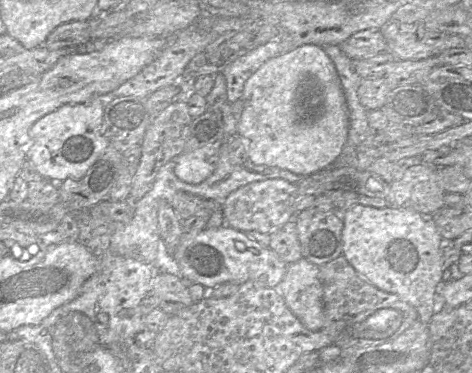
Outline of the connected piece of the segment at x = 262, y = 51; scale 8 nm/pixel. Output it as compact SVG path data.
M272 39L263 45L251 50L237 58L220 72L226 82L226 98L231 104L242 96L245 82L259 69L268 59L279 54L288 52L290 49L282 48L282 42Z

